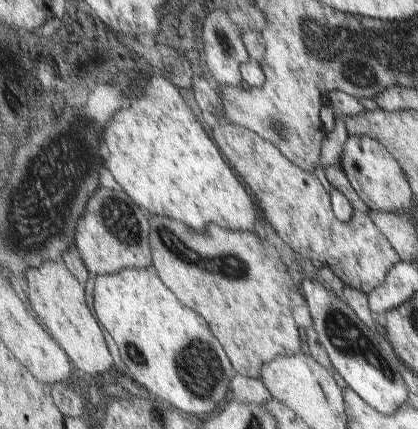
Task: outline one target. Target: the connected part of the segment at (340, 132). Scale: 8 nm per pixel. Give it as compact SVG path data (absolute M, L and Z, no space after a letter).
M334 117L334 130L327 133L323 142L323 150L322 154L320 154L320 166L313 171L318 176L318 180L324 184L324 188L326 188L328 194L331 194L330 190L332 190L332 187L325 176L324 170L336 164L336 162L340 162L341 154L348 137L344 118Z

